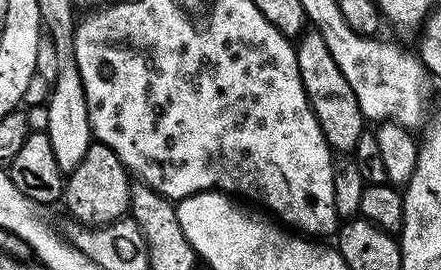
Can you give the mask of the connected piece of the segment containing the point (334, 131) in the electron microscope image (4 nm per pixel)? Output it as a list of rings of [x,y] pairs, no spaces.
[[[313,29],[304,31],[295,43],[295,56],[307,100],[321,125],[323,136],[327,138],[327,144],[339,153],[354,152],[357,141],[365,133],[365,118],[361,105],[357,105],[353,88],[349,81],[345,81],[345,73],[337,69],[337,61],[333,61],[333,53],[329,53],[321,33]]]

